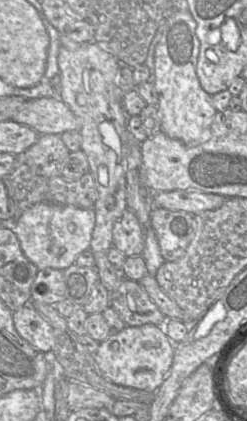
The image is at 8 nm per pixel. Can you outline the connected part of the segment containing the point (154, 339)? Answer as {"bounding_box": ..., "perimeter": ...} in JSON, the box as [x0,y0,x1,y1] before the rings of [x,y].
{"bounding_box":[93,326,174,393],"perimeter":[[[125,326],[119,333],[100,342],[93,356],[102,374],[113,383],[155,393],[171,369],[174,343],[163,326]]]}

